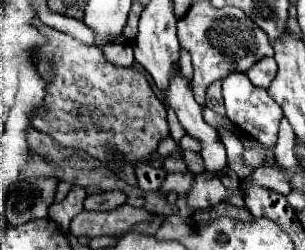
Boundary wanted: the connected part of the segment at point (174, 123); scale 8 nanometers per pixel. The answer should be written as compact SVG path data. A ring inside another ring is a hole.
M167 109L167 122L170 129L170 136L179 144L186 131L178 121L177 115L173 109Z

